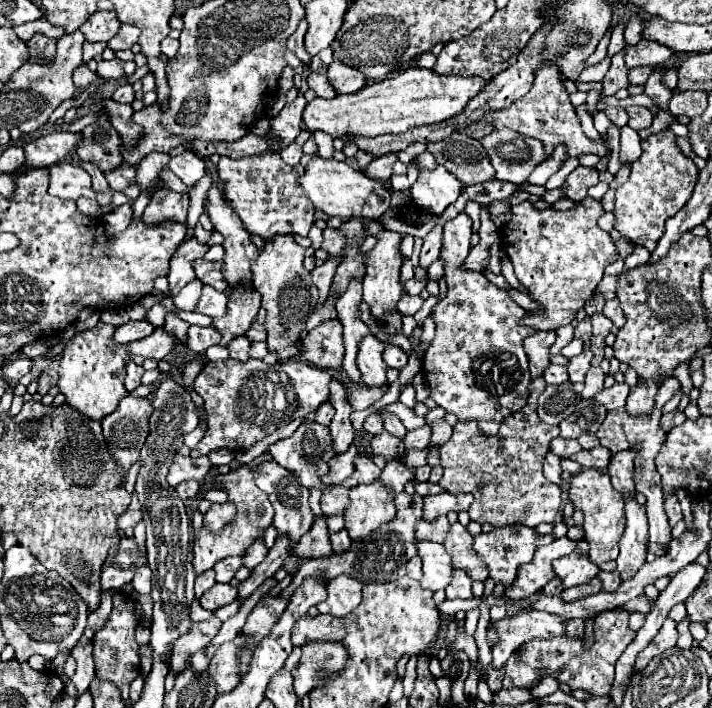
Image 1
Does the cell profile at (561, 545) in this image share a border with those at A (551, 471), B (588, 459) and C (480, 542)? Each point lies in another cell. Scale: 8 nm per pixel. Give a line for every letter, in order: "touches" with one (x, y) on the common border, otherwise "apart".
A: apart
B: apart
C: touches (520, 564)

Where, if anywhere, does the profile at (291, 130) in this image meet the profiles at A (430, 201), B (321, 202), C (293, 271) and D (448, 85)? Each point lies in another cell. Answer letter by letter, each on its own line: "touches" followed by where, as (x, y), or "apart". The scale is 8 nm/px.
A: apart
B: apart
C: apart
D: touches (302, 116)

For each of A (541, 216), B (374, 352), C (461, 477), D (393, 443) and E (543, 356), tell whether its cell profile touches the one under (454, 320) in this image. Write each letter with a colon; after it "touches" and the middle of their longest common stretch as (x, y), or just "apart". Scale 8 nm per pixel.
A: touches (528, 325)
B: apart
C: touches (511, 414)
D: apart
E: touches (526, 354)

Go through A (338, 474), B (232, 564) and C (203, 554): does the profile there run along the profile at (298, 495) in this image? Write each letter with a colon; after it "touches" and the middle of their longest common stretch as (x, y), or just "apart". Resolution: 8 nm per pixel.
A: apart
B: apart
C: touches (265, 494)

